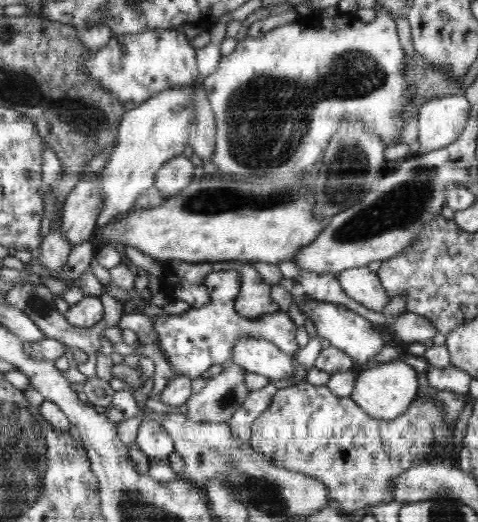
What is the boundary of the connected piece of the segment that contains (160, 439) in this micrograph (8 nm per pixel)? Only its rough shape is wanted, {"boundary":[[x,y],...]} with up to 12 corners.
{"boundary":[[143,420],[136,443],[152,461],[166,460],[175,447],[157,420]]}

